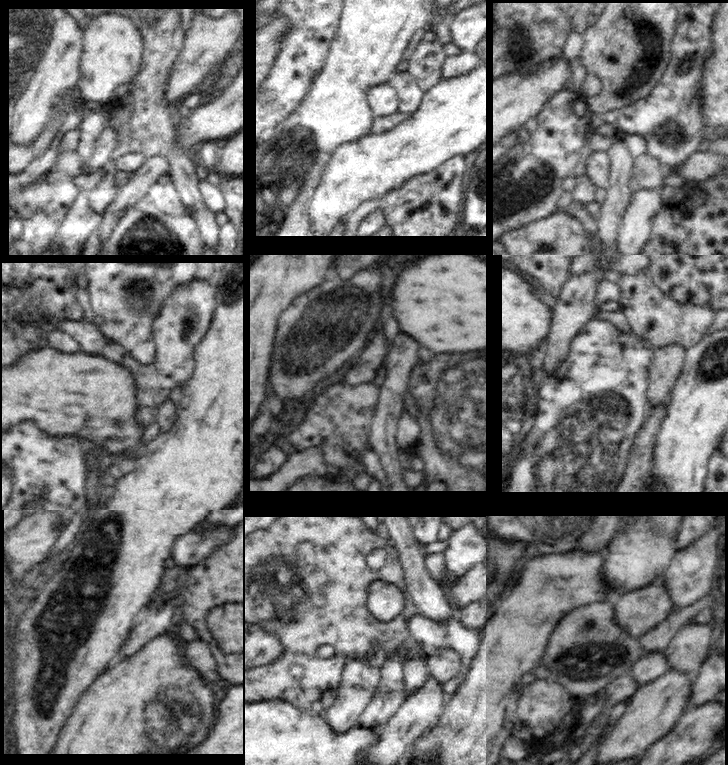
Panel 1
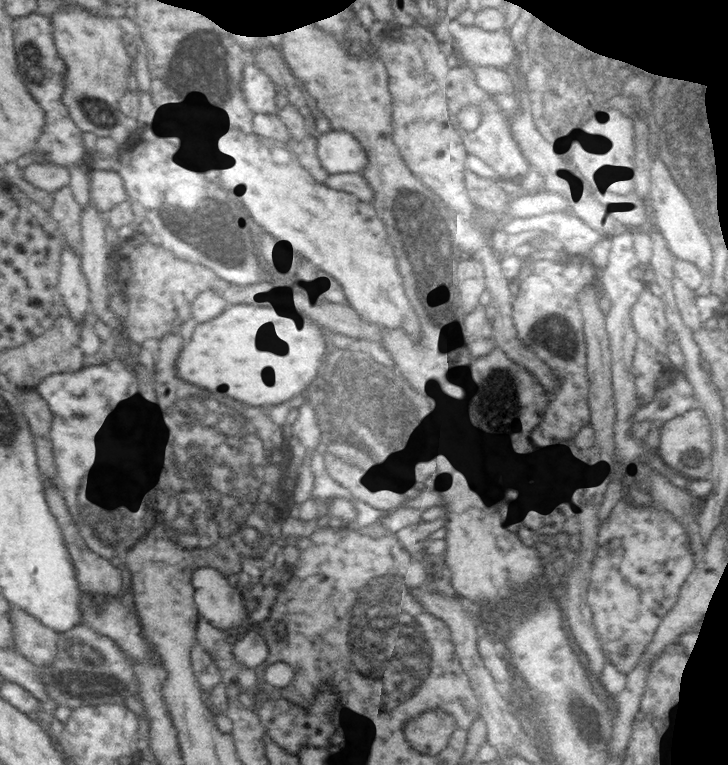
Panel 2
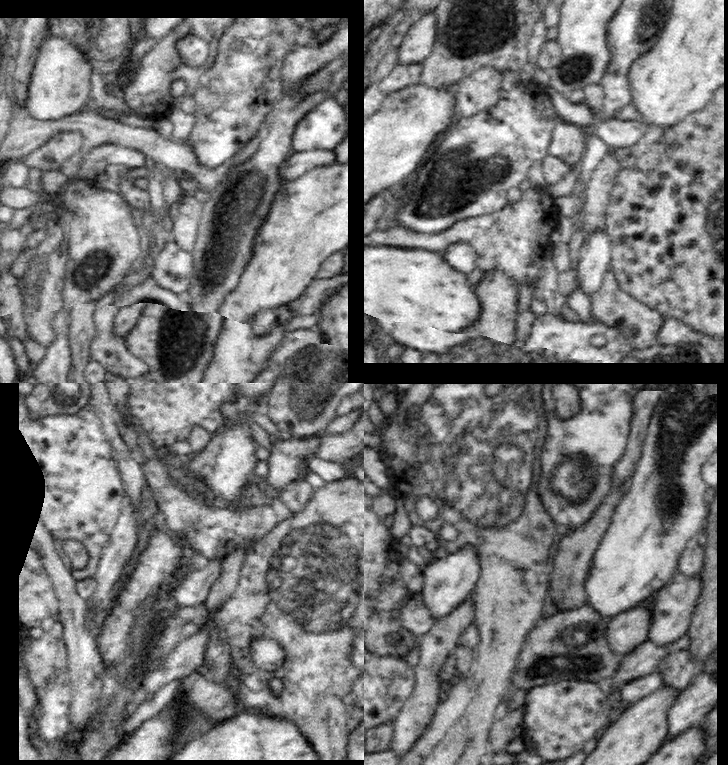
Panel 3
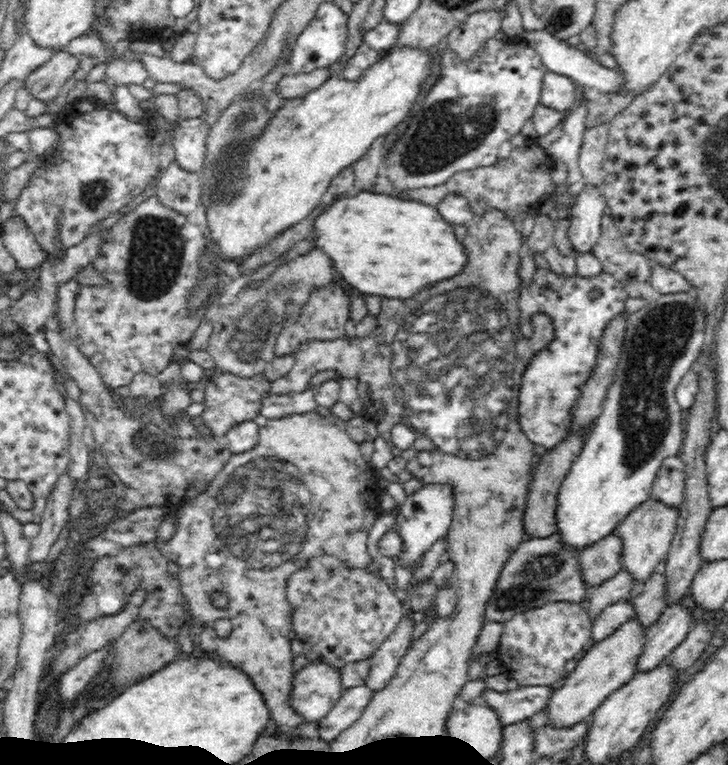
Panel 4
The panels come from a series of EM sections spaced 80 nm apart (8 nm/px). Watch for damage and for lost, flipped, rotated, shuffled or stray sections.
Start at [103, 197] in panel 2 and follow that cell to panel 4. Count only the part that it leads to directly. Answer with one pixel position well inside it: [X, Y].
[558, 92]

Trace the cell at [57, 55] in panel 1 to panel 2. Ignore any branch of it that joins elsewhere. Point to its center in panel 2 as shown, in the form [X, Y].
[674, 218]

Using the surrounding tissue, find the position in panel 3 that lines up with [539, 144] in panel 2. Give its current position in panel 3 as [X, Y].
[126, 74]

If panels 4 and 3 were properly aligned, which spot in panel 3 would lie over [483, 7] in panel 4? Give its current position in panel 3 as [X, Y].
[493, 60]

